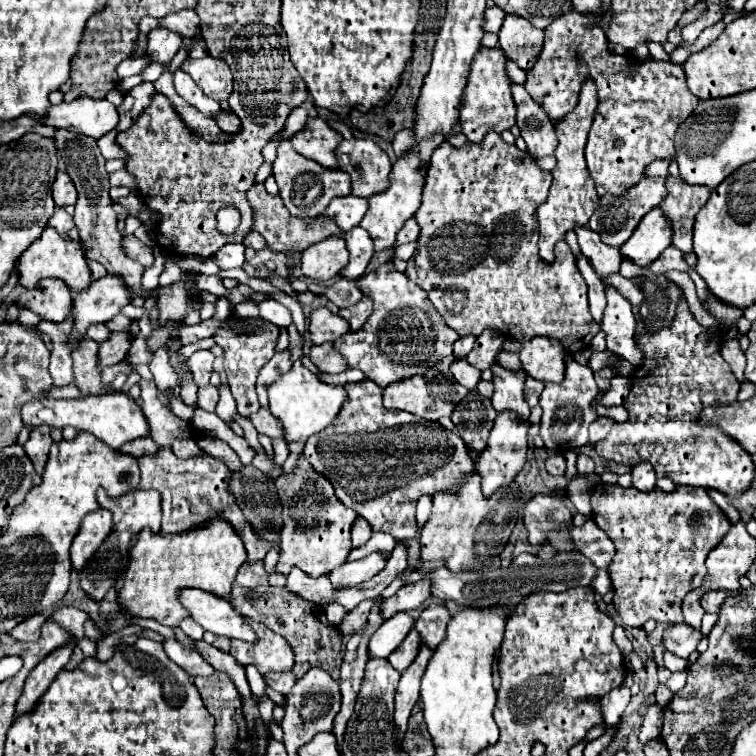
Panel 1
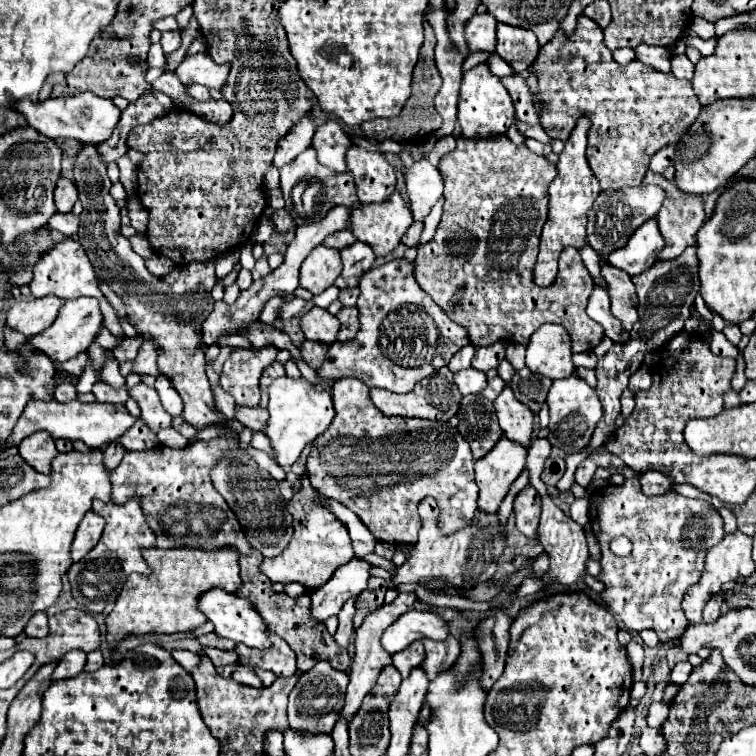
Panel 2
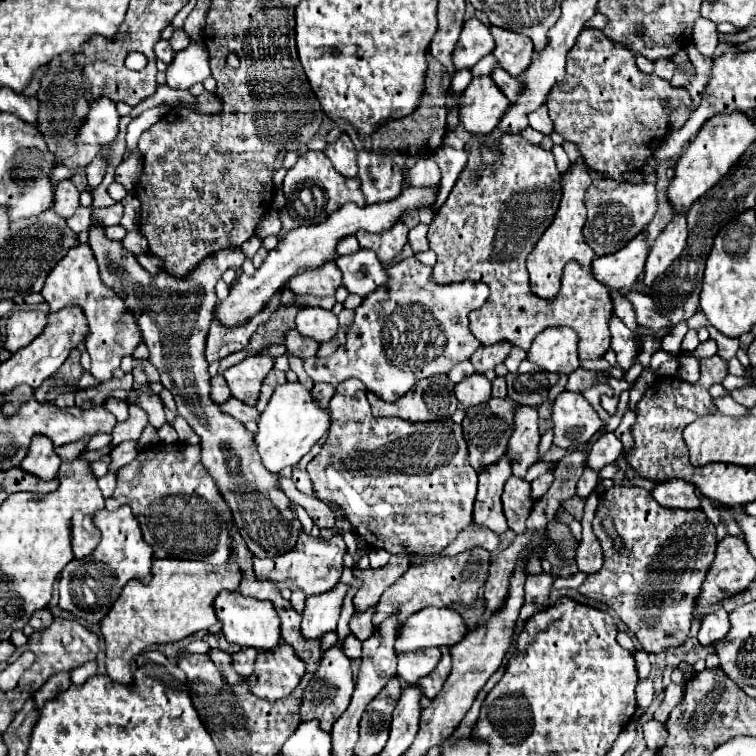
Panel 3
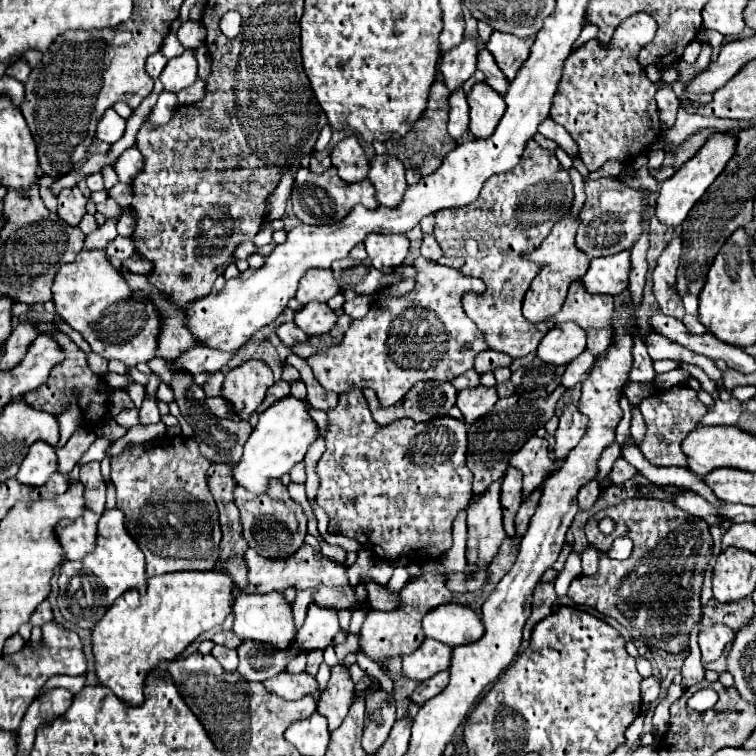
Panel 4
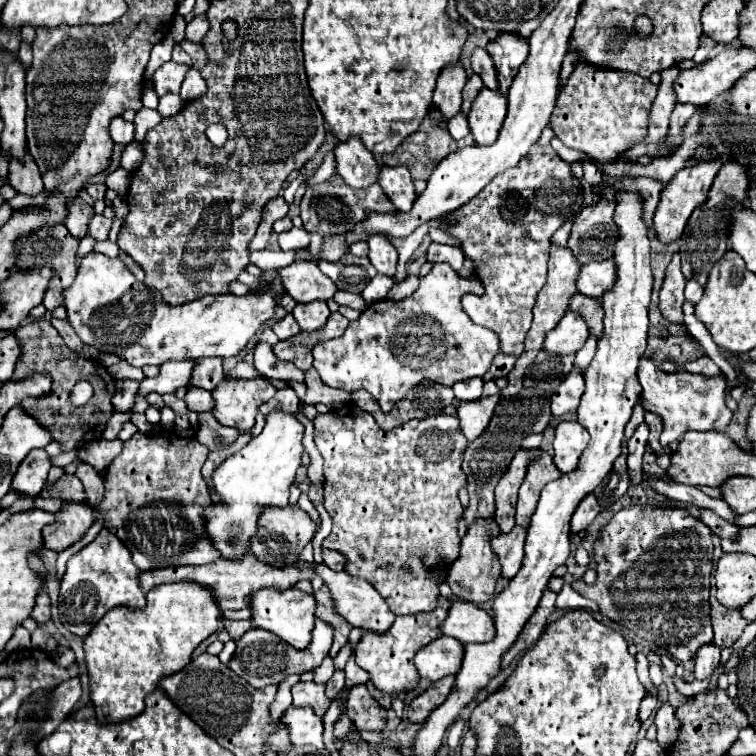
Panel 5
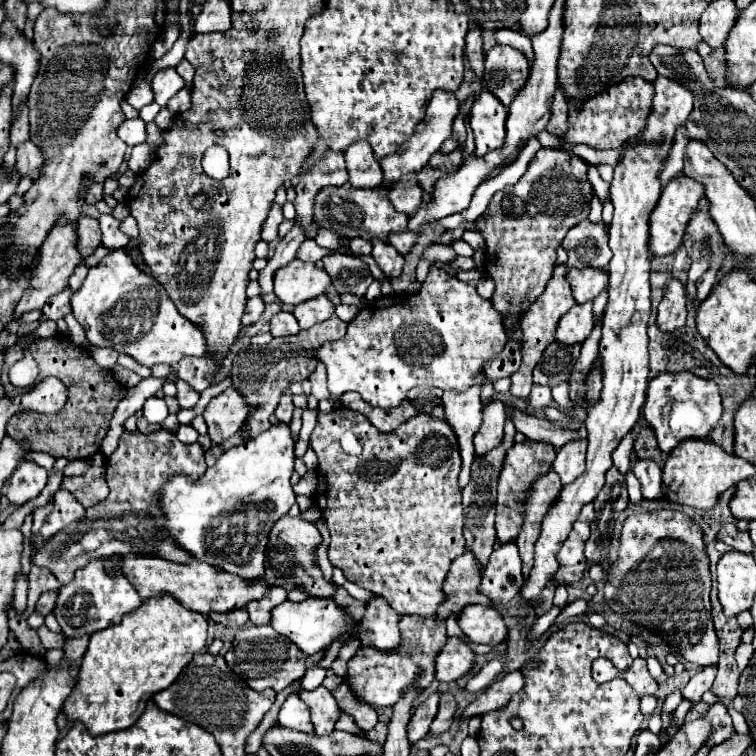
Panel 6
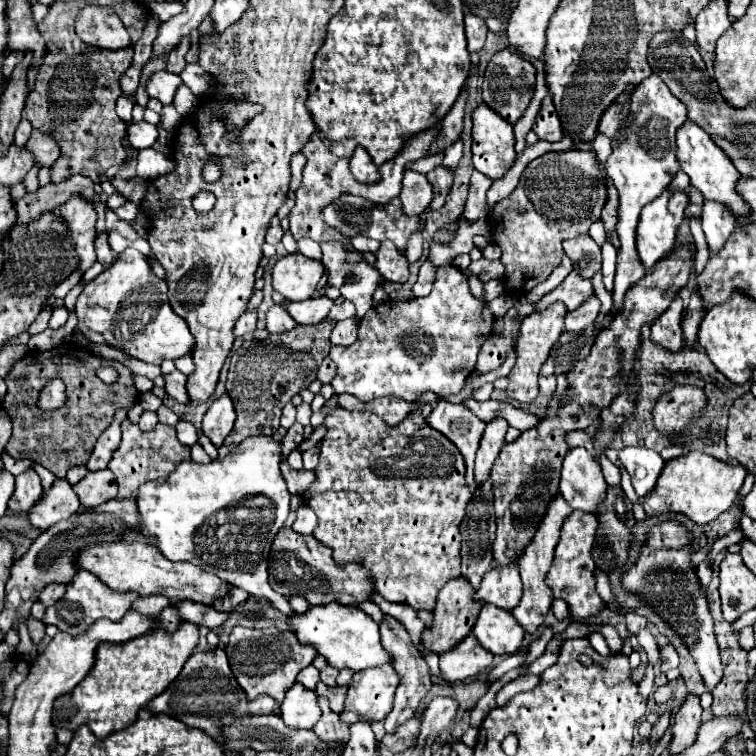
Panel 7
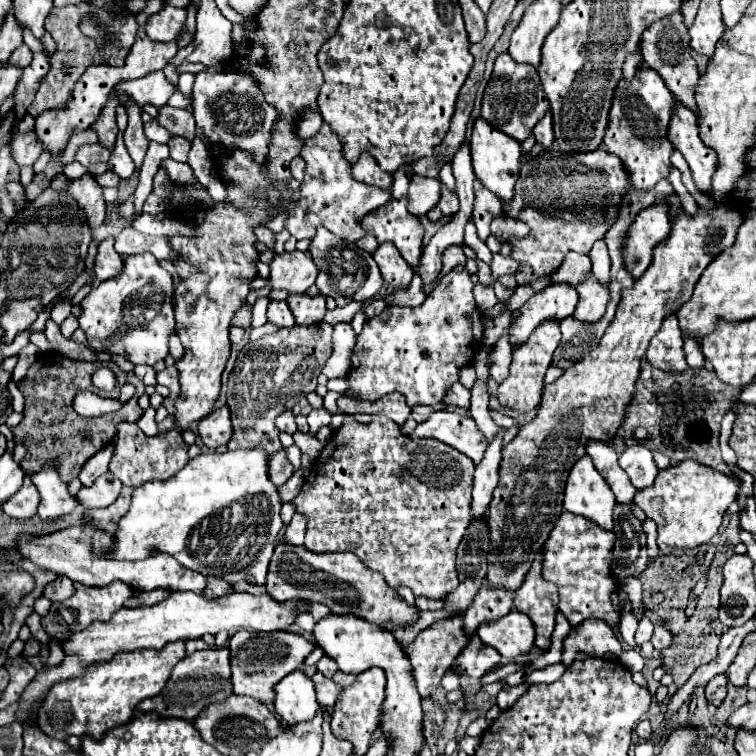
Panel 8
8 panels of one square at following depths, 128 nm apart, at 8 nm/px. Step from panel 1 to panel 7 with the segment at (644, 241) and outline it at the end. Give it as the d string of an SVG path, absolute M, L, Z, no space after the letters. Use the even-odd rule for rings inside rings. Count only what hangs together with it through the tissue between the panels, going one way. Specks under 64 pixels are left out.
M570 272L564 278L564 282L560 286L556 286L552 292L548 292L538 304L534 304L534 308L546 308L552 302L564 302L568 306L568 310L576 310L592 296L594 296L592 280L580 278L576 272Z

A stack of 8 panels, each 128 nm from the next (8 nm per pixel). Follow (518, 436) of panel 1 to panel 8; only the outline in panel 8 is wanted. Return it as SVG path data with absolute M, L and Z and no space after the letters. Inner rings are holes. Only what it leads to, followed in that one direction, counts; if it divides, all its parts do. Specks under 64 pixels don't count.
M460 614L460 618L442 618L440 622L434 622L428 630L422 630L412 644L408 644L404 648L406 656L412 662L414 678L416 678L416 686L420 690L420 696L426 698L434 692L434 688L440 684L440 676L444 674L446 668L452 666L454 658L464 650L468 640L470 640L468 634L464 634L464 616Z

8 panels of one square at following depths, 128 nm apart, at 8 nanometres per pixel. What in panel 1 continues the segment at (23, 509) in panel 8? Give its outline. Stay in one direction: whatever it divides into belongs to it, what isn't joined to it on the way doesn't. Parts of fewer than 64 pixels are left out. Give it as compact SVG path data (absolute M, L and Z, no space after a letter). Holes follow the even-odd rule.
M36 426L30 432L30 440L24 444L24 450L26 450L28 458L32 460L38 474L42 474L42 470L46 466L50 444L52 444L52 438L50 438L50 428L48 426Z

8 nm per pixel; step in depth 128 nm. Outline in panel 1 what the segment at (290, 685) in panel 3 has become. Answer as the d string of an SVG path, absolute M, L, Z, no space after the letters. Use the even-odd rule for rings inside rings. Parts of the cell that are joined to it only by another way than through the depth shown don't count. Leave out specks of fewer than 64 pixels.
M270 630L270 640L258 638L256 642L242 642L242 640L232 640L230 654L242 664L254 664L260 674L270 674L270 672L282 672L290 670L294 664L294 654L290 644L274 634Z

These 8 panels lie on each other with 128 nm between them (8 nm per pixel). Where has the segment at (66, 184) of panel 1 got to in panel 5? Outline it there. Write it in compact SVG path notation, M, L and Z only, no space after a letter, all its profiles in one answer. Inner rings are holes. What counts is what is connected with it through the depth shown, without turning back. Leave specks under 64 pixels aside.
M76 198L72 206L68 206L68 220L64 220L64 226L74 238L84 238L88 230L88 220L94 216L94 210L90 204Z

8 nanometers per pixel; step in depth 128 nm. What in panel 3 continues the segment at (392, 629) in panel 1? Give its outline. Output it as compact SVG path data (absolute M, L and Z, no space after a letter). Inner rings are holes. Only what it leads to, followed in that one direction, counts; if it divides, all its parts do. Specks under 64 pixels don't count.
M424 608L398 630L394 650L408 652L432 646L454 646L468 632L462 616L452 608Z

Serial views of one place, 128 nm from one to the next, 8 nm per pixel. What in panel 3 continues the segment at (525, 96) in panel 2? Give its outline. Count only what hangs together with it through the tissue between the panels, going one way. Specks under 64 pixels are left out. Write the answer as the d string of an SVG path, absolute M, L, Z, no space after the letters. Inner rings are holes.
M496 68L496 70L492 72L492 80L494 80L496 86L506 94L506 98L508 98L510 102L516 102L516 96L520 98L522 86L520 86L520 80L518 80L518 78L512 78L510 74L504 74L504 70Z

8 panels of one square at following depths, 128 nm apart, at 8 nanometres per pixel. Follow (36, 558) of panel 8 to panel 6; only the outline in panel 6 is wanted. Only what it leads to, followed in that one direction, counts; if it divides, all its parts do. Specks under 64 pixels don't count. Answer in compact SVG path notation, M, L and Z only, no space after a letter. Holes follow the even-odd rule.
M126 556L122 560L122 572L130 580L130 584L136 588L142 600L160 596L160 594L172 594L176 600L180 600L186 608L202 612L202 614L228 614L232 610L244 608L252 600L260 600L266 596L266 592L272 588L264 578L260 582L244 582L242 578L236 578L236 574L228 574L226 570L216 570L216 566L208 566L206 562L188 562L188 564L176 564L162 558L144 558L144 556Z

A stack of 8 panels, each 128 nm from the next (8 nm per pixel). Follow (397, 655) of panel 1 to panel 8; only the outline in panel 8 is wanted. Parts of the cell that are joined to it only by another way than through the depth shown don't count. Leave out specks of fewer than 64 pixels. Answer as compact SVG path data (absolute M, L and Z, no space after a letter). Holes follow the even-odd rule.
M476 634L470 638L468 646L458 654L454 670L460 670L460 676L480 680L484 674L494 670L502 662L502 656L492 646L486 646Z

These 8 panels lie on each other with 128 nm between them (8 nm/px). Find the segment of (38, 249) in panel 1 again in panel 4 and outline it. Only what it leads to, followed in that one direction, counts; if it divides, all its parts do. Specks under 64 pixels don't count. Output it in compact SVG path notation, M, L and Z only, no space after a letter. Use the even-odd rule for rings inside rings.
M80 250L74 262L64 264L52 284L52 302L56 314L78 330L102 358L116 359L127 367L135 367L156 356L158 312L148 298L122 280L118 270L108 262L104 250Z

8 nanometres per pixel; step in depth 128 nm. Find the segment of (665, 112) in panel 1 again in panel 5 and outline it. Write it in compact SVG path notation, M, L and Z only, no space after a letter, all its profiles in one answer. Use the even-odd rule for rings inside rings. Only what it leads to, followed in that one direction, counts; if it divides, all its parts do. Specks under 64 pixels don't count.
M646 16L636 18L634 22L634 32L638 38L648 38L648 34L652 34L652 22ZM578 62L558 94L550 126L564 146L582 150L594 164L606 166L618 154L632 148L640 138L648 136L648 116L656 98L656 86L636 74L620 70L600 70Z

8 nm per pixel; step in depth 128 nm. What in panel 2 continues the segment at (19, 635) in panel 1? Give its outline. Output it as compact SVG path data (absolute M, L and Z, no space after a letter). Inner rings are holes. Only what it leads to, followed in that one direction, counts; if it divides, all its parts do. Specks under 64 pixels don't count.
M36 612L26 628L24 628L24 636L26 638L46 638L48 634L48 618L46 618L46 612Z

